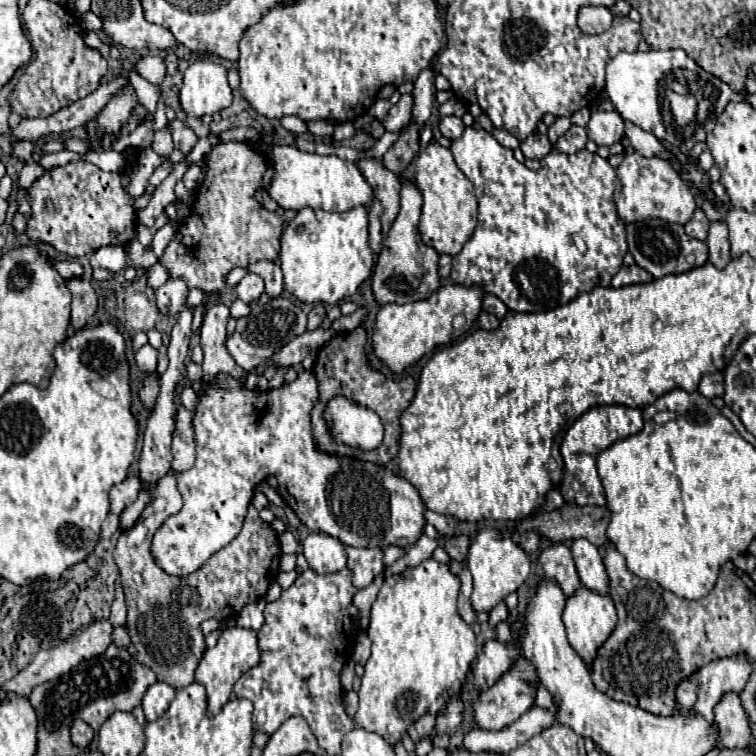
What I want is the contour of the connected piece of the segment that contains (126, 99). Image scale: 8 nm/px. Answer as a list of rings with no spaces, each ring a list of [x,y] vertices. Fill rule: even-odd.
[[[128,85],[124,89],[122,95],[114,97],[86,127],[88,133],[92,135],[104,135],[104,133],[118,133],[122,129],[122,125],[128,121],[130,111],[134,109],[134,105],[138,103],[134,89]]]

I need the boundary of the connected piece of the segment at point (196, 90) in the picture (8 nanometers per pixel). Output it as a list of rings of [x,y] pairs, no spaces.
[[[210,59],[190,63],[180,89],[180,107],[188,117],[214,115],[232,103],[232,89],[226,81],[226,69]]]

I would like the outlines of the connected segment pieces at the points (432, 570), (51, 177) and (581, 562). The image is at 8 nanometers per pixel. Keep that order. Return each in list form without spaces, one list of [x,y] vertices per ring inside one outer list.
[[[426,559],[426,561],[422,561],[418,567],[406,569],[402,575],[398,575],[398,577],[394,577],[394,579],[396,579],[396,583],[394,583],[392,587],[382,587],[382,589],[380,589],[378,599],[376,599],[376,603],[374,603],[374,607],[372,607],[370,629],[368,629],[368,637],[370,637],[370,641],[372,641],[372,655],[370,655],[370,659],[368,659],[366,665],[364,665],[362,685],[360,685],[360,691],[358,691],[360,703],[358,703],[358,711],[356,711],[356,715],[354,715],[354,721],[356,721],[358,727],[382,735],[392,747],[402,741],[402,737],[408,733],[410,725],[412,725],[414,721],[418,721],[422,715],[426,715],[426,713],[442,713],[442,711],[444,711],[446,703],[448,703],[452,697],[456,697],[456,695],[460,693],[460,689],[462,689],[462,685],[464,685],[464,679],[466,679],[466,673],[468,673],[468,669],[470,669],[470,665],[472,665],[472,661],[476,659],[476,653],[478,653],[478,643],[476,643],[474,631],[462,621],[462,617],[460,617],[458,611],[456,611],[456,597],[458,597],[458,591],[460,591],[460,579],[458,579],[456,575],[452,575],[446,565],[440,565],[440,563],[434,561],[434,559]]]
[[[78,159],[62,167],[52,167],[44,175],[40,175],[28,189],[28,201],[32,207],[32,215],[28,217],[26,235],[30,237],[30,241],[50,243],[56,247],[56,251],[62,251],[70,257],[82,257],[82,255],[94,253],[102,245],[128,245],[134,239],[136,225],[138,225],[134,197],[126,191],[128,169],[136,169],[136,163],[126,163],[126,169],[120,173],[106,173],[94,163]]]
[[[574,539],[572,555],[574,555],[582,585],[594,593],[608,595],[608,591],[610,591],[608,575],[606,575],[604,563],[602,563],[600,549],[596,545],[592,545],[588,539]]]

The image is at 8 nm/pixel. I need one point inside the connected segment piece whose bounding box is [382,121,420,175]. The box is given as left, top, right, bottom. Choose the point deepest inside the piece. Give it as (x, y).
(397, 158)

